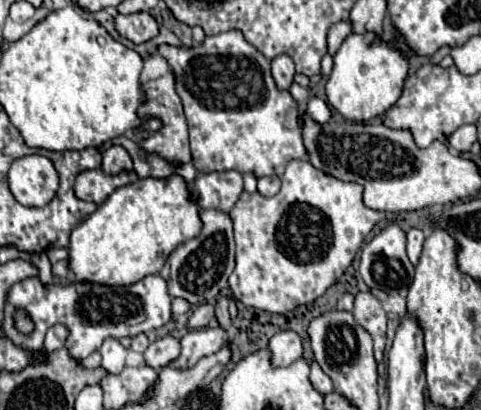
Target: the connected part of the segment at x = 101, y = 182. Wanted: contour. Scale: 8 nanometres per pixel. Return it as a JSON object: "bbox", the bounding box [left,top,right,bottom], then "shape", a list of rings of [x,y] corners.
{"bbox":[73,169,137,205],"shape":[[[85,169],[75,177],[73,193],[83,201],[93,201],[95,205],[101,205],[107,201],[107,197],[121,185],[127,185],[135,181],[137,177],[131,173],[121,175],[105,175],[99,169]]]}

